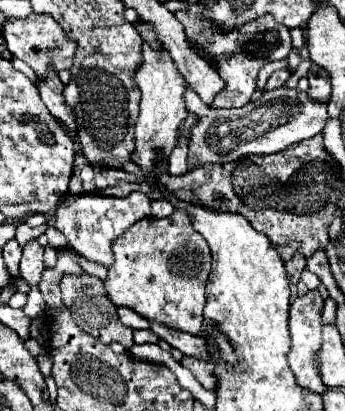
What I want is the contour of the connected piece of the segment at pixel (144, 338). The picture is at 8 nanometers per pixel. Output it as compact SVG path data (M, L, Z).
M134 330L136 344L158 344L158 336L152 330Z

